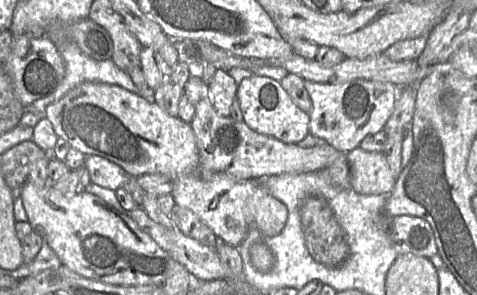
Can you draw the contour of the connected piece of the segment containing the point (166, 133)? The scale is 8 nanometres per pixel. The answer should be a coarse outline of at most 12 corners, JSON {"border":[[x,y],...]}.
{"border":[[83,82],[47,106],[58,138],[140,177],[237,247],[281,233],[258,180],[195,175],[190,124],[120,86]]}

